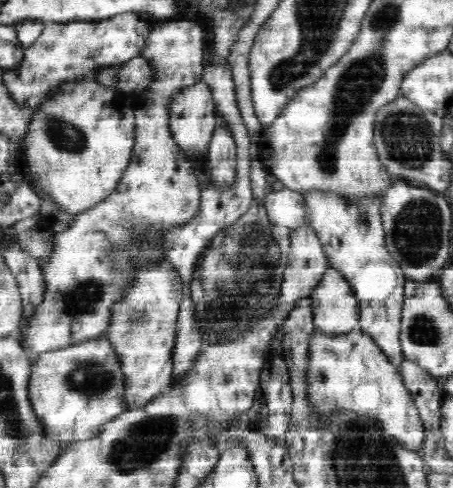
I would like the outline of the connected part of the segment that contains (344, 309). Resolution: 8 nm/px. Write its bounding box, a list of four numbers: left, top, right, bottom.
[310,268,359,337]

